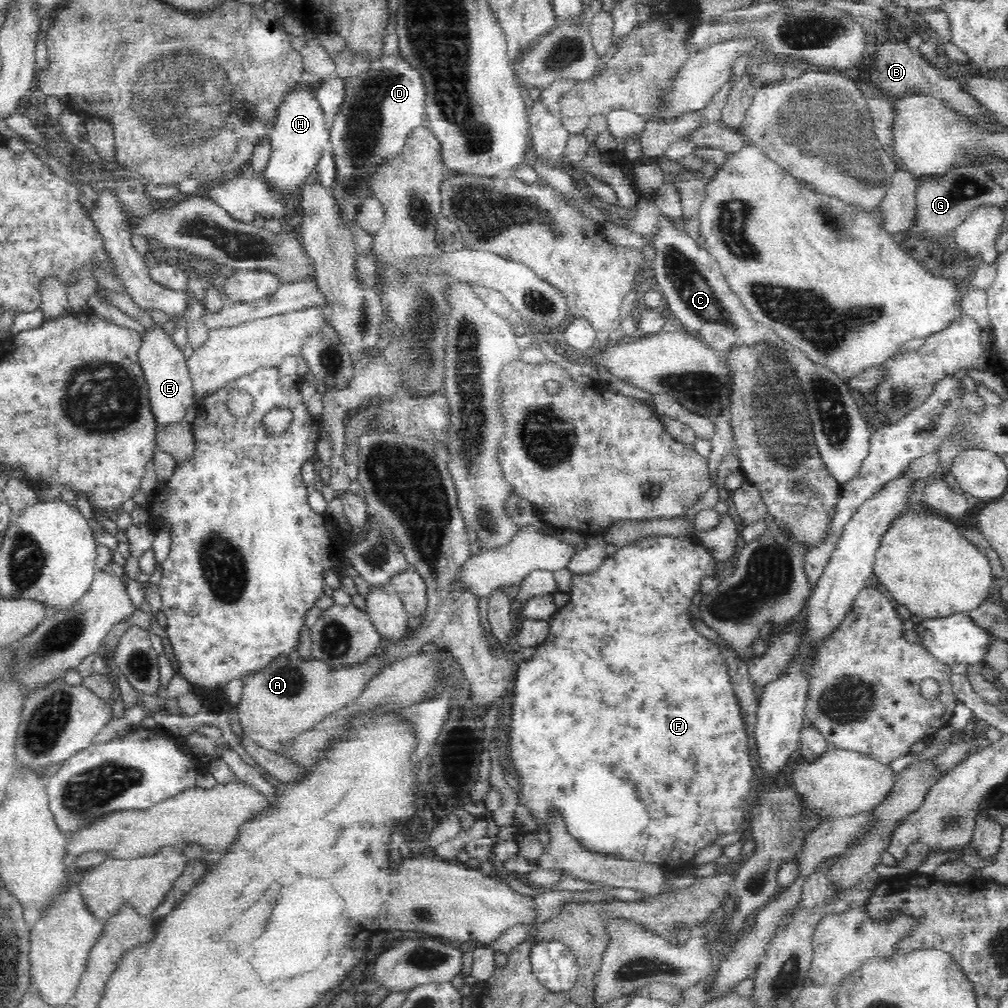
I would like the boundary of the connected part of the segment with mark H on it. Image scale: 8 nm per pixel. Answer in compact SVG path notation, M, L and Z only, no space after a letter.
M300 84L290 95L286 95L282 106L278 108L278 116L273 131L269 134L271 151L266 168L261 178L273 191L275 199L281 203L283 214L281 220L292 224L296 216L301 215L301 201L298 192L307 185L308 176L315 172L323 151L330 145L330 131L326 127L325 115L312 94L308 84Z

